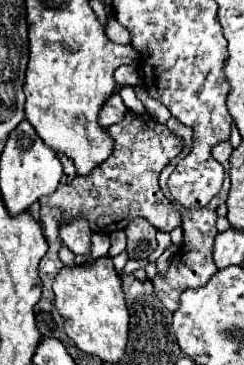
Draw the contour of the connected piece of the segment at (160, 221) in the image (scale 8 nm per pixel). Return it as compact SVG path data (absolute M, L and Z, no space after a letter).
M129 110L123 120L109 126L107 132L113 138L113 152L109 158L87 176L75 176L73 182L59 184L53 194L39 200L41 206L61 208L65 220L83 216L89 222L91 232L101 234L123 230L133 218L147 218L151 226L163 232L181 226L181 214L159 188L159 174L183 150L183 140L149 114L137 116Z

